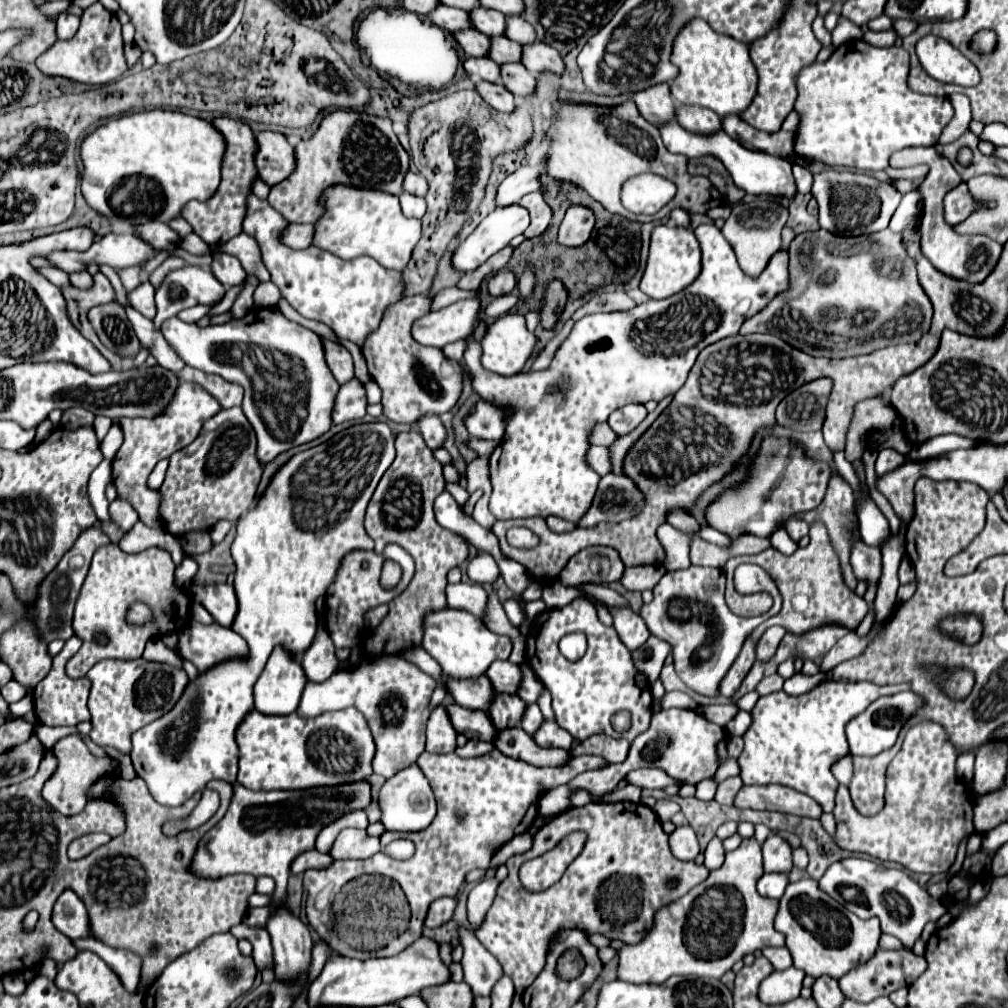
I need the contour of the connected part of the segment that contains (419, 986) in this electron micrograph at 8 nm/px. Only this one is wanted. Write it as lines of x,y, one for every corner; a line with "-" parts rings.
420,937
402,953
388,959
358,961
342,955
330,955
322,973
312,981
308,989
310,1005
346,1005
346,1007
376,1007
396,1003
402,997
416,995
426,987
442,985
450,981
450,969
440,959
440,943
428,937

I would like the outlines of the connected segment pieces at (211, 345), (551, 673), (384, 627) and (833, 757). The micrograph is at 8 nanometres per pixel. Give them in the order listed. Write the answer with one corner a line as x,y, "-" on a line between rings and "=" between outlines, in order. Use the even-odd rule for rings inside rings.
276,307
250,309
250,313
246,313
246,317
242,319
232,319
224,325
208,325
208,327
198,327
196,323
184,323
178,317
170,317
162,325
162,335
186,365
206,373
216,373
226,381
244,387
242,411
256,431
258,459
262,463
268,463
278,453
308,443
330,429
334,397
338,395
340,385
328,369
324,357
324,343
320,335
316,335
314,331
288,321
280,309
=
580,597
578,601
572,601
572,603
564,605
562,609
548,609
534,619
534,623
530,625
528,637
526,637
526,661
532,667
532,671
540,677
542,685
544,687
548,685
548,691
552,693
552,709
556,713
556,723
562,729
570,731
572,737
584,741
586,737
590,737
594,733
606,733
610,737
624,737
628,741
634,741
636,735
640,735
642,731
648,729
650,717
652,717
652,709
650,709
652,707
652,693
648,691
650,685
648,685
646,677
642,677
642,673
638,673
638,669
634,669
632,655
626,649
626,645
620,641
616,629
612,625
606,627
598,619
594,605
590,601
586,601
586,597
-
574,631
580,631
580,633
586,635
588,649
586,649
586,655
580,661
572,663
560,653
558,643
564,635
574,633
-
618,711
630,711
630,715
632,715
632,727
624,733
616,733
612,729
612,723
610,723
612,715
618,713
=
416,429
396,435
396,459
384,473
378,489
366,511
366,531
374,539
374,551
380,555
386,543
402,545
416,561
416,573
412,583
390,601
390,613
374,629
372,637
364,643
364,653
370,657
384,653
400,653
408,647
422,643
422,619
432,611
442,611
446,603
446,575
452,567
462,565
468,559
468,541
448,529
442,529
434,517
434,497
446,489
442,475
442,463
434,457
434,451
422,441
422,433
=
826,679
826,681
818,683
810,693
804,693
798,697
792,697
784,691
776,691
776,693
760,697
756,707
752,709
752,725
748,727
748,731
742,737
744,739
744,751
738,757
740,777
742,777
744,785
768,785
768,783
786,785
786,787
792,787
800,793
810,795
812,799
816,799
822,805
822,809
826,813
830,813
834,809
836,789
838,789
838,781
830,769
836,761
850,755
850,747
846,741
846,733
844,733
846,723
852,717
856,717
858,713
862,713
874,699
878,699
882,695
894,695
900,691
908,691
908,689
910,689
910,683
880,687
880,685
874,685
868,681
850,683
850,681

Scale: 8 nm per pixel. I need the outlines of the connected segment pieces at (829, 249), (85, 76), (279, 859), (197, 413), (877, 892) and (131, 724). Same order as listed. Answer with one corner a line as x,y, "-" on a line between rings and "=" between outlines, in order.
890,229
858,237
840,237
830,231
800,233
790,243
790,289
772,299
766,309
750,317
740,333
772,333
810,355
856,357
898,343
918,343
928,331
934,307
918,281
914,259
=
102,3
90,5
80,17
78,33
72,39
56,41
50,49
46,49
46,53
36,59
36,67
46,75
60,75
90,85
104,85
120,79
128,71
128,65
122,49
118,17
102,7
=
354,781
336,787
314,787
300,791
266,791
256,793
234,783
234,797
224,819
218,821
206,837
202,837
192,861
192,871
200,877
224,877
230,873
250,873
254,877
268,875
276,881
271,906
250,909
246,923
250,927
266,927
272,912
286,903
286,881
292,861
304,851
314,849
318,833
338,817
366,809
372,803
368,781
=
180,383
172,403
166,407
166,413
154,419
120,419
120,427
124,431
124,443
112,461
112,479
118,491
118,499
128,501
140,515
142,523
154,529
164,529
160,517
160,493
158,489
148,487
148,477
156,463
164,457
170,457
178,449
190,445
200,433
206,419
214,417
222,407
210,393
206,393
200,385
=
848,857
836,861
834,865
830,865
830,869
826,869
822,879
818,881
818,887
834,897
840,905
846,905
846,909
850,909
860,919
870,919
872,915
876,915
880,919
882,931
898,937
904,947
914,945
928,921
938,921
946,913
946,907
934,901
928,891
920,887
914,879
910,879
904,871
888,869
870,859
=
142,657
136,659
136,661
110,661
110,659
100,661
88,671
88,679
92,681
90,699
88,699
88,709
90,709
90,715
92,715
90,739
104,749
114,747
114,749
118,749
120,753
126,753
126,755
130,755
132,733
136,733
138,729
142,729
150,721
156,721
158,717
166,715
178,703
182,689
186,689
186,685
188,685
188,675
184,671
172,669
170,665
162,665
162,663
150,663
150,661
144,661

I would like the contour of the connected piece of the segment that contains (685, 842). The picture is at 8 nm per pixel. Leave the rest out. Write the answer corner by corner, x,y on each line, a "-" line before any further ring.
690,825
676,827
676,831
670,835
670,849
672,849
674,857
678,857
682,861
696,859
696,855
700,853
700,847
698,847
694,829

